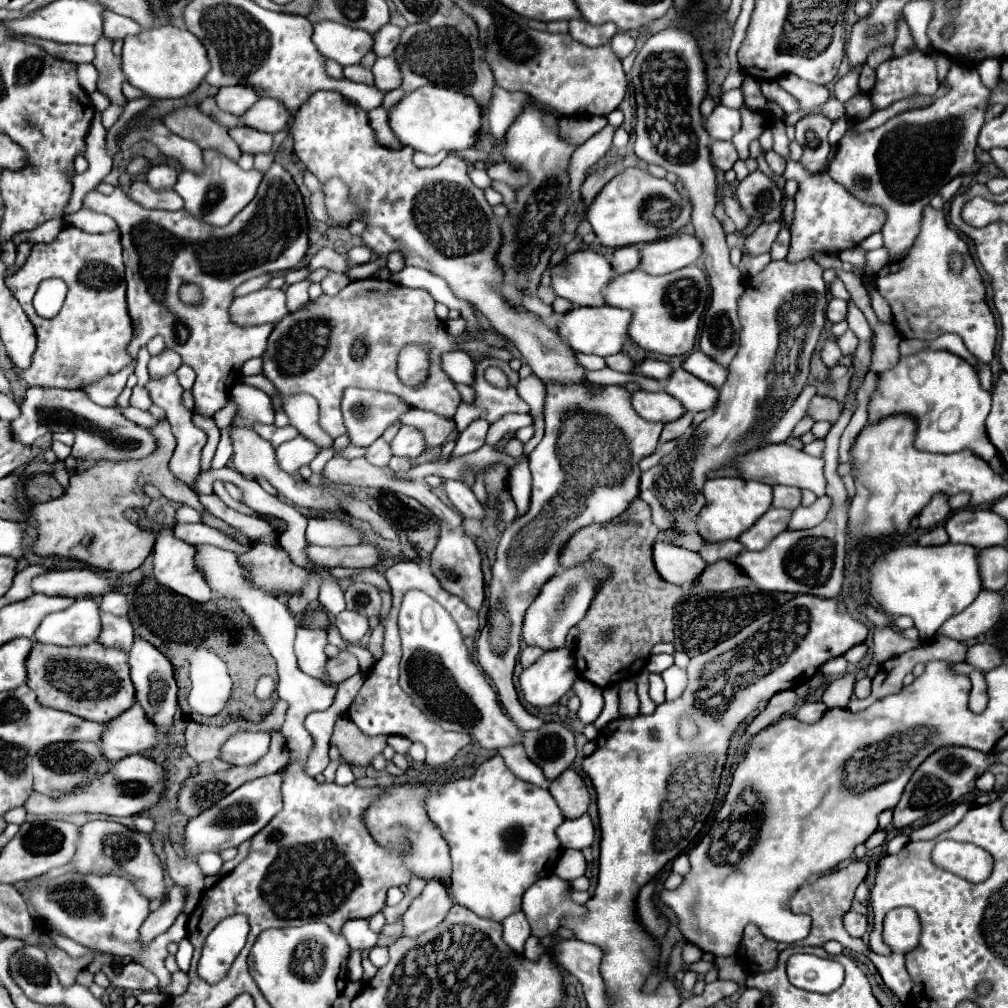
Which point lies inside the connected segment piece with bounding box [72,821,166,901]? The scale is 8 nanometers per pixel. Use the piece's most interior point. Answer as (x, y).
(105, 846)

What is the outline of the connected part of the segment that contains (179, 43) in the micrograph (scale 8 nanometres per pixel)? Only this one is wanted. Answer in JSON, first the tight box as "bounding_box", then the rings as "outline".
{"bounding_box":[122,25,210,99],"outline":[[[160,25],[124,39],[122,71],[126,79],[148,97],[178,99],[192,93],[204,81],[210,71],[210,61],[202,41],[198,41],[188,29]]]}

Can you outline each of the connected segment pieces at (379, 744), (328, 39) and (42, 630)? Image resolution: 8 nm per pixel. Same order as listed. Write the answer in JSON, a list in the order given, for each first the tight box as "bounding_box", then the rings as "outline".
[{"bounding_box":[330,715,386,767],"outline":[[[344,715],[338,717],[330,745],[338,747],[344,763],[368,767],[376,755],[380,755],[386,747],[386,737],[364,737],[360,729],[356,729]]]},{"bounding_box":[312,21,372,65],"outline":[[[318,21],[312,29],[312,41],[318,51],[340,65],[356,65],[372,49],[372,37],[366,31],[336,21]]]},{"bounding_box":[34,599,102,647],"outline":[[[76,599],[72,607],[50,613],[40,623],[34,639],[60,647],[88,645],[98,641],[102,631],[100,607],[94,599]]]}]

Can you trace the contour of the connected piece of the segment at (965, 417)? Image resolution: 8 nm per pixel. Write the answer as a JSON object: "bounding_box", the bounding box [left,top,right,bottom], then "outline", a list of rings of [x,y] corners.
{"bounding_box":[868,349,998,461],"outline":[[[920,349],[914,355],[900,357],[894,367],[878,373],[876,389],[868,401],[868,423],[876,423],[888,415],[914,417],[916,449],[932,453],[956,453],[968,449],[984,461],[998,455],[984,429],[988,413],[990,393],[982,389],[976,369],[962,357],[940,349]]]}

